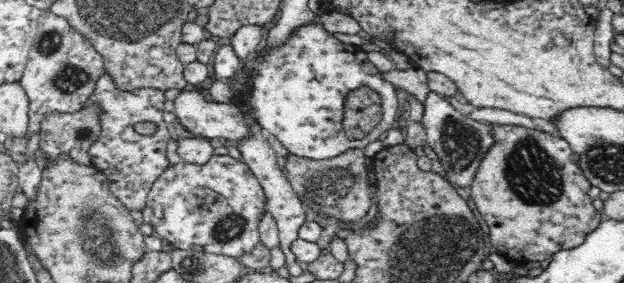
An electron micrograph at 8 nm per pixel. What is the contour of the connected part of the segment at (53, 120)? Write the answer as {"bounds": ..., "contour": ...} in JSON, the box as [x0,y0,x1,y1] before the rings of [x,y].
{"bounds":[40,110,101,166],"contour":[[[96,110],[48,113],[40,122],[40,149],[45,158],[59,154],[70,156],[75,162],[92,166],[89,150],[99,139],[101,126]]]}

